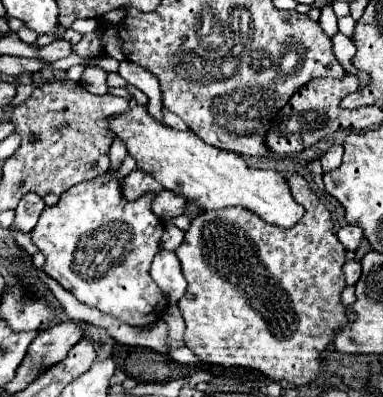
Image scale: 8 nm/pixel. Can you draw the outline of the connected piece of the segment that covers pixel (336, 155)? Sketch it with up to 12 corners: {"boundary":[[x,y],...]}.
{"boundary":[[332,143],[322,155],[324,173],[338,167],[344,155],[340,143]]}

